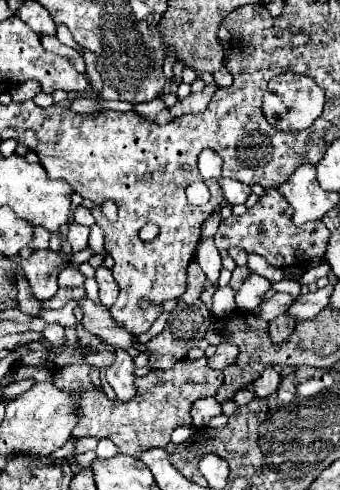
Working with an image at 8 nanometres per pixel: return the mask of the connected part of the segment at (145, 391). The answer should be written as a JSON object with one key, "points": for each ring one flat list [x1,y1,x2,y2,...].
{"points":[[86,351,86,359,78,365,70,365,64,369,54,369,52,377,58,387,64,391,80,391,80,423,74,427,72,435,74,437,108,437,110,441,116,443,120,453,138,457,142,451,152,449,152,447,166,447,170,441,170,435,176,427,182,425,192,425,190,417,190,407,194,401,202,397,214,397,222,385,222,371,210,369,206,365,206,357,198,361,182,359,170,369,152,369,148,375,136,379,136,397,128,403,124,401,112,401,106,397,104,391,98,391,88,375,88,367,96,365,110,365,110,359,114,359,114,353,108,351]]}

